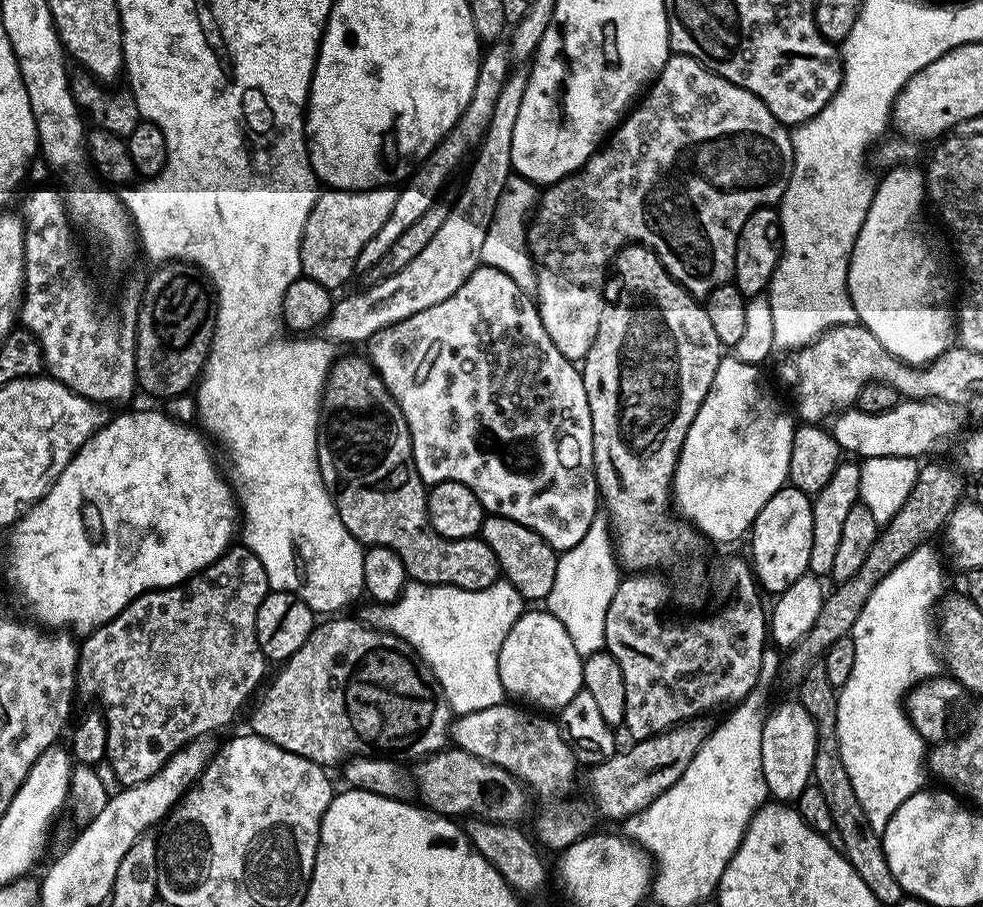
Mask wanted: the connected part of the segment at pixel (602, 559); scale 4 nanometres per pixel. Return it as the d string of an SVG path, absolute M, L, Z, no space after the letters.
M597 514L594 522L590 522L590 530L586 530L586 538L582 538L578 546L559 553L554 590L550 590L546 601L547 611L565 626L580 656L589 656L604 648L606 610L610 610L610 598L614 598L614 590L618 590L621 579L607 515Z

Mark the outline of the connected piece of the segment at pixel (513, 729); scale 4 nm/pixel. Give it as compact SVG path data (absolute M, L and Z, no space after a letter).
M508 703L457 715L450 729L451 743L494 766L502 766L502 770L518 778L525 788L535 795L537 792L542 799L562 799L576 776L578 761L572 745L564 738L561 725L551 715L536 710L527 712L519 703Z

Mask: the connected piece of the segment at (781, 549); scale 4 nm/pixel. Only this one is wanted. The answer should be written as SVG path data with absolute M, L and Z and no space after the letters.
M785 486L762 506L758 518L750 529L752 556L750 564L759 587L765 593L779 594L789 588L798 578L808 572L810 542L814 538L812 500L805 492Z

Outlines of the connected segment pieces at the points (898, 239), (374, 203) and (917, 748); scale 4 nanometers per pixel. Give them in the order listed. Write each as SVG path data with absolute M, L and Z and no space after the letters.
M897 166L889 168L883 173L885 176L879 177L878 183L875 185L872 201L870 202L870 210L866 210L866 222L862 222L862 230L858 230L858 238L852 247L852 255L848 257L848 293L852 299L852 305L856 311L856 319L864 327L870 330L870 334L874 334L874 338L878 338L878 342L882 342L882 346L886 346L886 350L890 350L890 354L894 354L894 358L898 358L902 362L913 366L923 366L932 360L936 360L943 352L948 351L954 344L954 304L948 299L952 296L952 284L948 281L948 272L944 269L944 264L938 257L932 256L932 252L928 249L928 240L924 237L924 204L926 208L926 176L923 171L920 172L916 166Z
M381 186L378 188L362 188L359 190L349 190L347 188L334 188L324 190L319 193L310 210L310 214L304 223L302 238L300 239L300 270L307 279L321 284L323 288L337 290L348 279L351 278L352 272L357 271L356 263L358 254L362 254L362 246L386 226L386 218L394 210L394 202L398 202L398 191L392 186Z
M928 547L914 549L906 559L895 564L866 598L850 633L854 642L854 670L850 670L850 678L846 678L844 685L838 689L836 698L836 733L842 762L846 765L850 786L854 786L854 794L858 794L858 802L862 802L862 810L866 810L866 818L870 818L870 826L881 834L886 830L894 810L898 810L906 798L925 787L926 743L908 720L905 701L916 685L942 672L933 620L934 609L945 591L944 576L940 573L940 560L935 550Z

